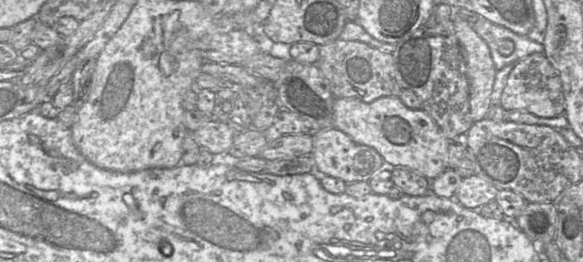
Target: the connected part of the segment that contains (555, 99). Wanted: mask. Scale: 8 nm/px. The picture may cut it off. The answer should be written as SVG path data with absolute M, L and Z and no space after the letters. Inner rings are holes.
M533 53L515 63L503 90L500 105L508 112L527 111L542 118L565 114L566 103L560 75L544 53Z

